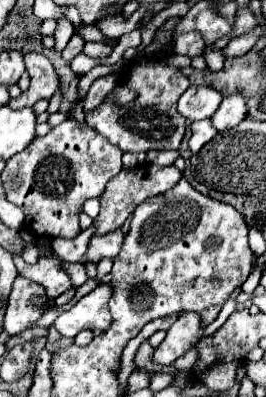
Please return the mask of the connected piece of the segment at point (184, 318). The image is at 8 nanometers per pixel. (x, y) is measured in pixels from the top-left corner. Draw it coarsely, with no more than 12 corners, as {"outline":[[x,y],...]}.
{"outline":[[181,313],[153,351],[153,361],[171,365],[203,335],[201,315]]}

